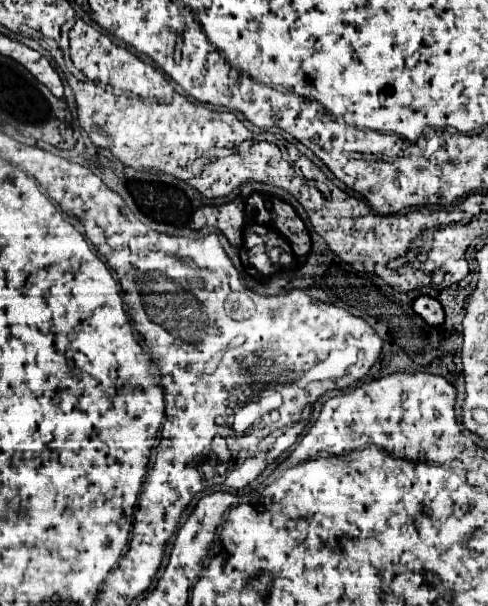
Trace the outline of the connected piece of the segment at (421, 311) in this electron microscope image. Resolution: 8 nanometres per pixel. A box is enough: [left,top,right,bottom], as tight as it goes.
[413,294,445,326]

